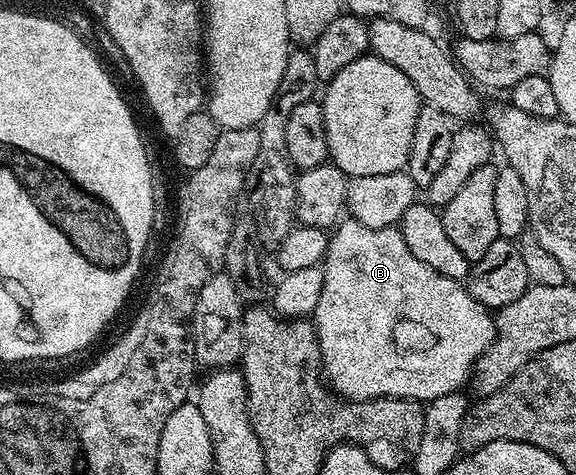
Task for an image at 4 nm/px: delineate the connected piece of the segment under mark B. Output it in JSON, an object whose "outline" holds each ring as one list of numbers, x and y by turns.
{"outline":[[344,220,331,231,328,240,328,252,324,255,322,263,324,267,324,283,322,284,322,296,318,296,318,304,314,311,314,325,316,335,320,341,320,360,322,374,327,385,339,397,349,402,365,402,371,398,410,398,414,402,427,404,433,402,438,396,455,394,461,389,463,382,471,379,476,361,482,356,482,352,496,338,496,323,488,307,478,304,474,296,470,296,467,285,461,284,457,279,447,278,434,268,422,264,417,260,414,252,406,248,406,240,402,240,399,229,396,226,386,228,366,228,366,224]]}

